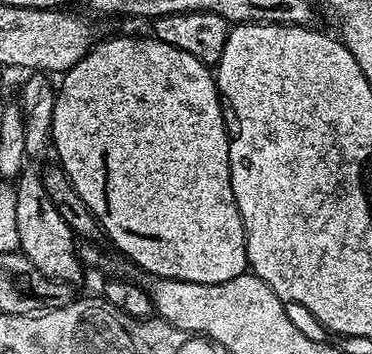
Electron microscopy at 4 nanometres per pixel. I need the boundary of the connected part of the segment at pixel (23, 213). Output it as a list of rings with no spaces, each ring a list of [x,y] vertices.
[[[31,164],[23,165],[22,173],[16,179],[16,228],[20,232],[20,250],[44,276],[55,278],[57,282],[77,284],[82,278],[84,267],[78,257],[76,235],[64,222],[44,186],[40,170]]]

